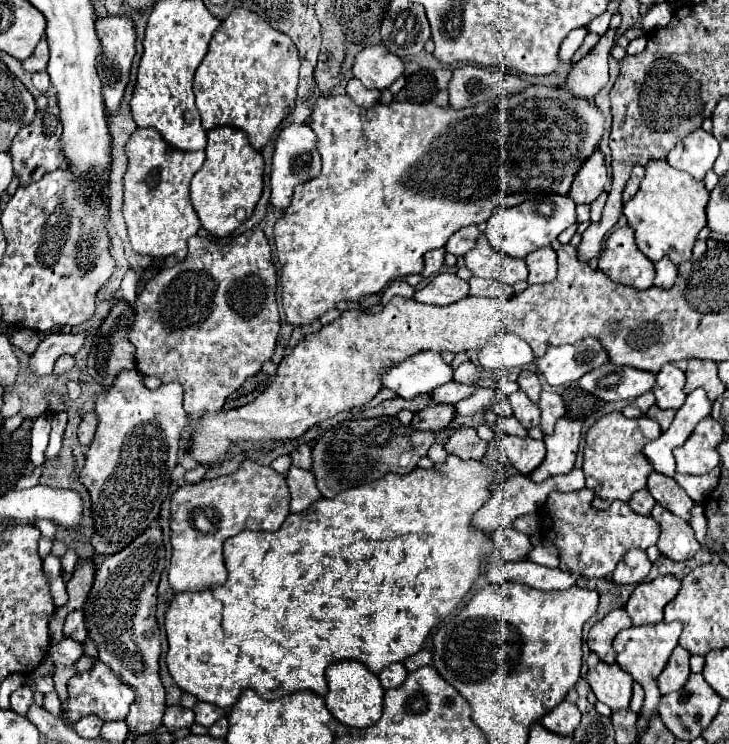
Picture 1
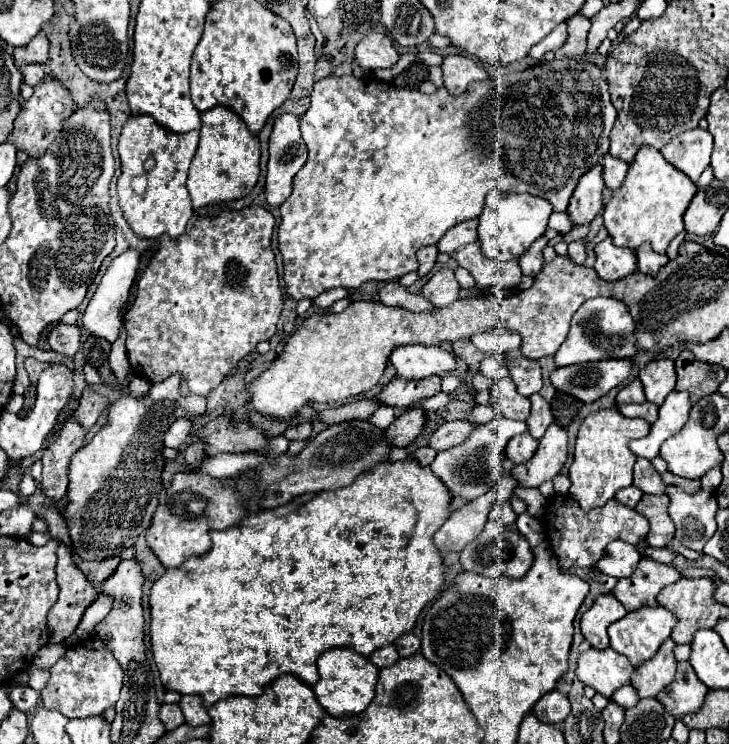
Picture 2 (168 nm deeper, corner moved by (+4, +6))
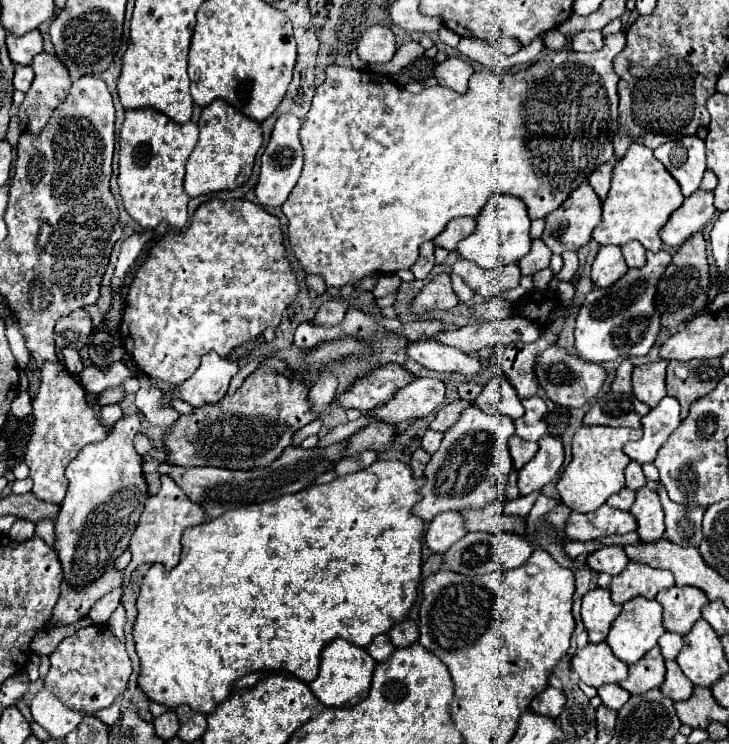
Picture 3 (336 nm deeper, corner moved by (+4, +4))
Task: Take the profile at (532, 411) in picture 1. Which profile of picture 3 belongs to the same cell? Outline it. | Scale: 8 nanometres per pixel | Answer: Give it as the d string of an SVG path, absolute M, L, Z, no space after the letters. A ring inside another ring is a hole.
M505 375L491 379L483 387L481 395L475 399L475 405L481 407L481 411L485 411L485 413L507 415L513 421L523 415L521 399L517 397L517 391L513 389L513 385L509 383L509 379Z

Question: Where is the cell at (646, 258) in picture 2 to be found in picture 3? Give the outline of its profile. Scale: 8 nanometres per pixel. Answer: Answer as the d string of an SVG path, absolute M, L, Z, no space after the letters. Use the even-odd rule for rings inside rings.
M629 241L629 243L621 245L621 253L623 253L623 259L625 259L627 267L643 267L643 263L645 263L645 247L641 243Z

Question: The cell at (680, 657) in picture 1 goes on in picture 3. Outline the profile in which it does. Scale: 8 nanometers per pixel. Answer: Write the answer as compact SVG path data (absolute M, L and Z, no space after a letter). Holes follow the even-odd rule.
M659 647L647 651L643 659L629 665L629 677L619 685L629 693L645 693L649 689L661 687L665 679L665 659Z

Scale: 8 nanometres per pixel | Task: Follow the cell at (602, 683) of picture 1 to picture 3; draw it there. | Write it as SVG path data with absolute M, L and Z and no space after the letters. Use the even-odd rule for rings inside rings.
M605 641L587 643L583 649L579 649L571 659L571 669L583 683L593 687L601 687L603 683L621 683L627 679L627 665L611 655Z

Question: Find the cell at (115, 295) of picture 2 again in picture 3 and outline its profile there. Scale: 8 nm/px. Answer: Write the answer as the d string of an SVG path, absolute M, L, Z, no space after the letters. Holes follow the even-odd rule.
M143 231L143 233L133 233L129 235L123 245L121 245L121 253L119 253L119 261L117 261L117 267L115 267L115 273L113 273L113 279L111 279L111 289L117 293L125 275L129 273L131 265L135 263L137 255L141 253L143 245L153 237L153 231Z

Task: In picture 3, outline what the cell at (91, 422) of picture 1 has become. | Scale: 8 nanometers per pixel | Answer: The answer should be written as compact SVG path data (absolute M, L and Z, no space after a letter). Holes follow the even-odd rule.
M113 387L113 389L107 389L107 391L103 391L101 393L101 397L99 397L99 403L101 405L109 405L109 403L121 403L123 399L125 399L125 391L123 391L123 387Z

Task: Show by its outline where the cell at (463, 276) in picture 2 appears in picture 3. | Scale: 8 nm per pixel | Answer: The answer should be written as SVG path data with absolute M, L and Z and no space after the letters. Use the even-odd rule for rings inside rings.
M451 273L451 285L453 285L453 291L455 291L455 295L459 297L459 303L467 303L475 293L455 275L455 273Z

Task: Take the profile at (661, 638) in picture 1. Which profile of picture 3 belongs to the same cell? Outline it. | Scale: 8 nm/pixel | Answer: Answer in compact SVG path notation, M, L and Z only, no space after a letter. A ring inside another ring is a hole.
M633 597L623 605L623 611L619 613L619 617L611 623L609 635L607 635L607 645L611 647L613 655L617 659L621 659L623 663L631 665L637 663L651 647L657 645L657 639L665 633L665 627L661 623L661 605L657 601L649 601L645 597Z

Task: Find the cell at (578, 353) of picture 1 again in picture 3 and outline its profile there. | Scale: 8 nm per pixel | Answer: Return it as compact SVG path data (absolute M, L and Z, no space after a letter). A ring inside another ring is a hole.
M647 251L647 263L641 269L627 269L627 273L611 287L593 289L585 297L575 321L575 345L579 359L601 363L649 353L661 331L661 315L655 309L655 291L669 263L671 255L667 251Z

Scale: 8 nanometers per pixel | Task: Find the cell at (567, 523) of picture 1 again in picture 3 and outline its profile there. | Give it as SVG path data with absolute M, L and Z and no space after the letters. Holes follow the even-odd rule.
M609 505L591 513L571 513L565 533L573 541L593 541L603 535L625 535L637 529L635 517L629 511L619 511Z

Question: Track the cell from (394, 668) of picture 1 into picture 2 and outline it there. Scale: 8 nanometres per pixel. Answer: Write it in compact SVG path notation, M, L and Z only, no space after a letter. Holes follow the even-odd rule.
M387 645L387 647L377 649L375 653L371 653L371 663L373 663L375 667L379 667L379 669L385 669L385 667L395 665L397 659L399 659L399 655L397 655L395 645Z

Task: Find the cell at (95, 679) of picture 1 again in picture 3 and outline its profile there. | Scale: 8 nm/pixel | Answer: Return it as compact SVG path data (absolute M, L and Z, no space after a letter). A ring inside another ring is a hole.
M89 625L65 637L59 647L49 655L51 669L45 677L45 687L51 689L65 705L93 715L95 711L115 703L129 681L131 659L125 643L121 643L107 625Z

